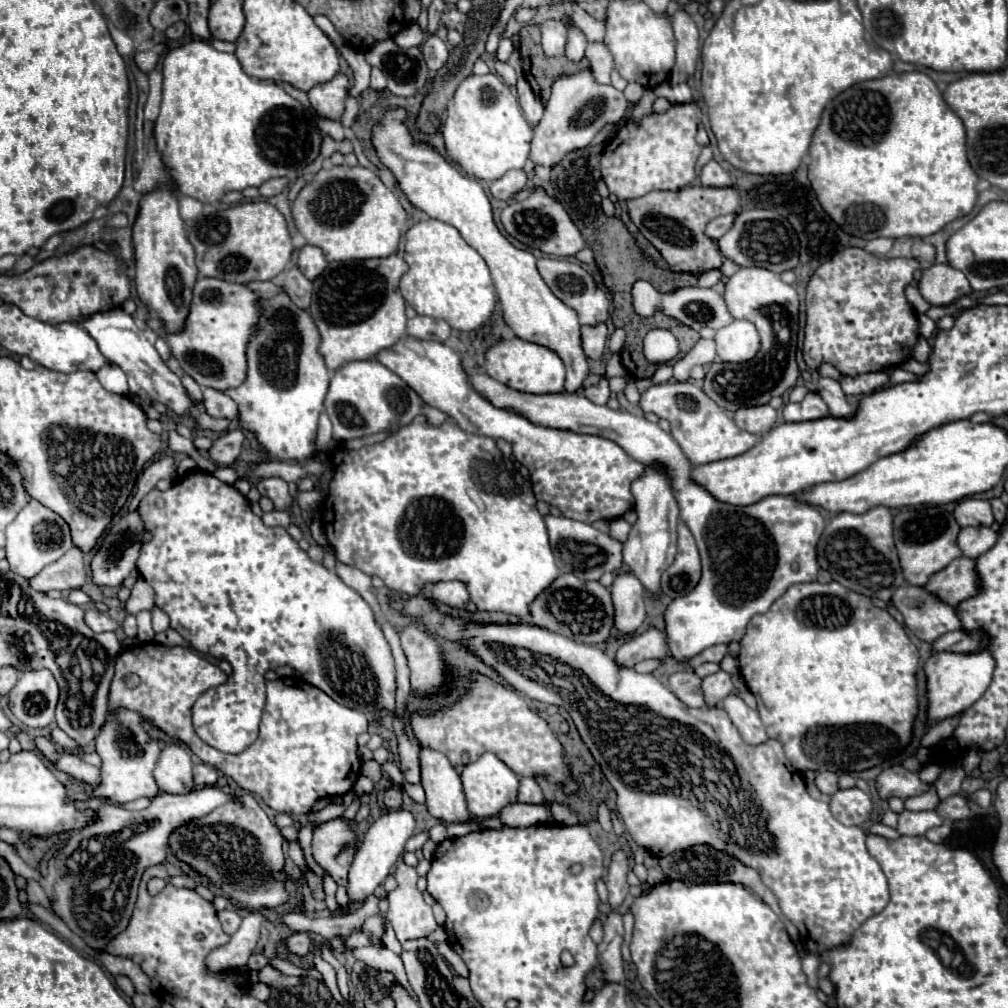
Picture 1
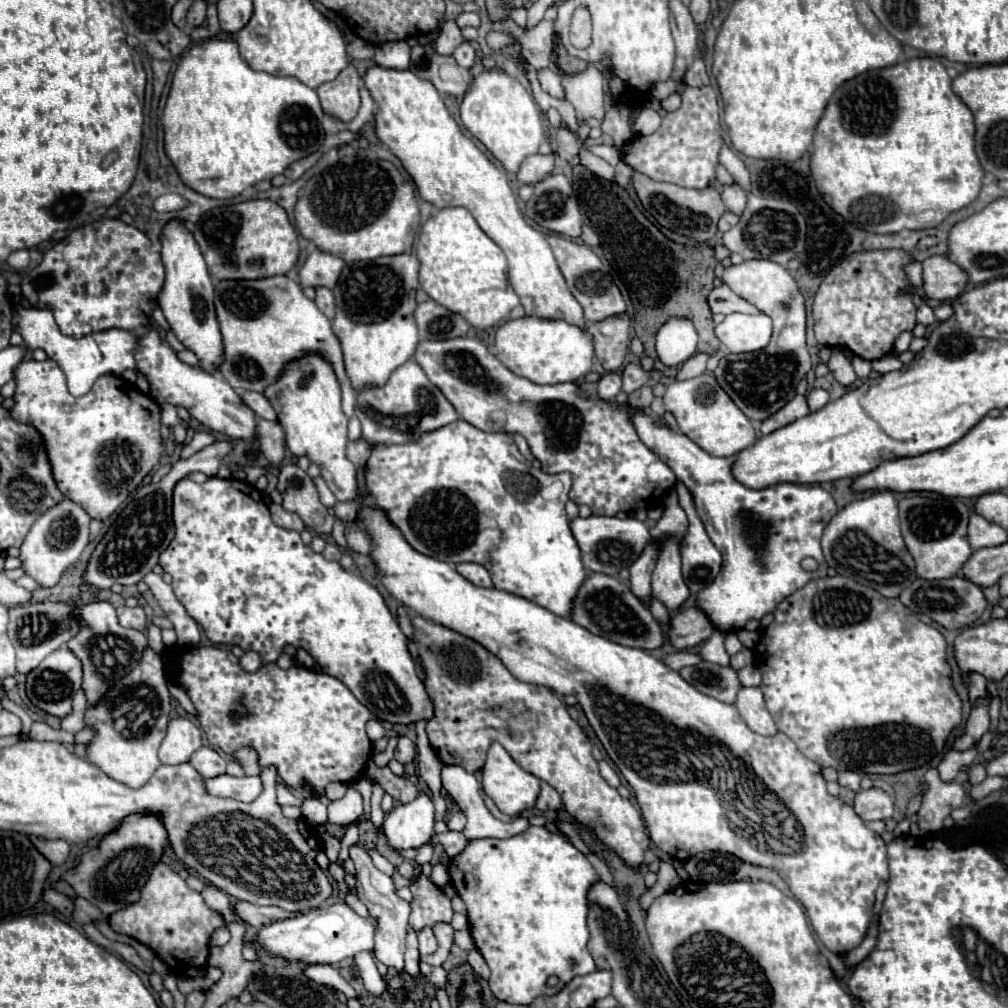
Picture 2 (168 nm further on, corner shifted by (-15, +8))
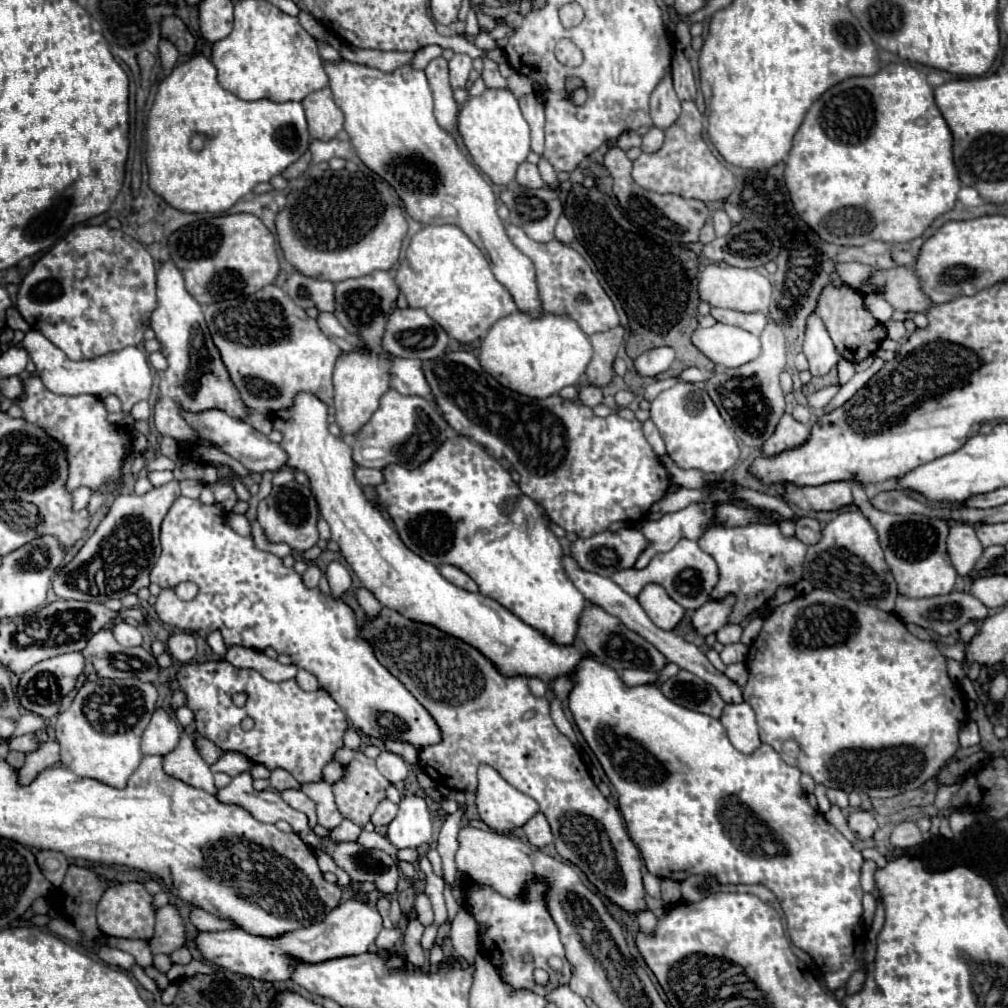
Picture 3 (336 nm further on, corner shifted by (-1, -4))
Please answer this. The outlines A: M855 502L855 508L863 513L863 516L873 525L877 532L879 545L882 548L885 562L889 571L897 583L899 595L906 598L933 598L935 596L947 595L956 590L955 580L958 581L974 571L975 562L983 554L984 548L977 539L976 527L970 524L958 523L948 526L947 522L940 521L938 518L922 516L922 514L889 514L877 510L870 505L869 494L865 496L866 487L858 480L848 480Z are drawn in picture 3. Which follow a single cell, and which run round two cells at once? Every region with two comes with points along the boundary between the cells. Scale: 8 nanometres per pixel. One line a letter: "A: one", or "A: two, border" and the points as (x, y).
A: two, border (950, 526), (946, 536), (945, 547), (950, 563), (959, 578)

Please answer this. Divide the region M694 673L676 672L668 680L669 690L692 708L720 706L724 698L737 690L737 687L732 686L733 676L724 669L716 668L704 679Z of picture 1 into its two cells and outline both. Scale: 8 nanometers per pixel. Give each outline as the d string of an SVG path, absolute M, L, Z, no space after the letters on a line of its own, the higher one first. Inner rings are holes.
M716 668L711 675L702 679L702 691L704 691L706 707L712 708L720 706L721 701L732 693L735 693L737 687L732 686L733 676Z
M676 672L668 680L669 690L692 708L706 707L704 691L702 691L702 678L698 677L695 672Z

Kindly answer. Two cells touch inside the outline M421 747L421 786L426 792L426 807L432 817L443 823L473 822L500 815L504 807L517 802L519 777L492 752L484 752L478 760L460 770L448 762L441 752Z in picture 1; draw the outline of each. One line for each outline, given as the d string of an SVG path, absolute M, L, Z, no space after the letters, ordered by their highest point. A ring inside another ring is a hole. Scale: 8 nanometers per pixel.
M421 747L420 752L421 786L426 792L425 806L428 808L428 812L432 817L438 818L438 820L448 825L454 822L477 821L477 816L473 816L468 811L460 770L452 766L448 762L448 758L440 754L441 752L434 751L431 748Z
M484 752L478 760L460 768L468 811L478 820L500 815L504 807L517 802L519 777L492 752Z

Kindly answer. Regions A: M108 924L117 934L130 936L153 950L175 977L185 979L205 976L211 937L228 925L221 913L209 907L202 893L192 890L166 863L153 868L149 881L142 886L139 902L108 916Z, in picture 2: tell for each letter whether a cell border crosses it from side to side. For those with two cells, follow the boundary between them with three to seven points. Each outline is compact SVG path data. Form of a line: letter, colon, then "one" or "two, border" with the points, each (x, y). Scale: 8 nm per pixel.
A: one

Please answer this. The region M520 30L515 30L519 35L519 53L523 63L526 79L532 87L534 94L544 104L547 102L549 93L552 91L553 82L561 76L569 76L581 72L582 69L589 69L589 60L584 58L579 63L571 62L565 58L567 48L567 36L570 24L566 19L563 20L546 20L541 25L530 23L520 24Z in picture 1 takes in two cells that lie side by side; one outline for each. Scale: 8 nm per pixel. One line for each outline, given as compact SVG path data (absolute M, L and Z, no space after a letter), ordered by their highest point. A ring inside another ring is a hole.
M566 19L546 20L540 25L541 45L545 56L565 57L569 27Z
M525 23L518 27L520 30L515 30L515 33L520 38L519 53L526 79L543 104L547 102L553 82L557 78L577 74L582 69L589 69L587 58L575 63L565 57L545 56L541 45L540 25Z

